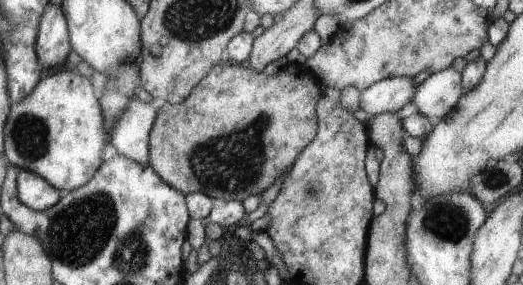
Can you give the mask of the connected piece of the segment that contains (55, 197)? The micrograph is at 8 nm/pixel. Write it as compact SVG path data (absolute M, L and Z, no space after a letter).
M18 170L16 189L18 199L38 211L50 209L60 202L64 195L60 190L52 187L44 177L30 170Z

